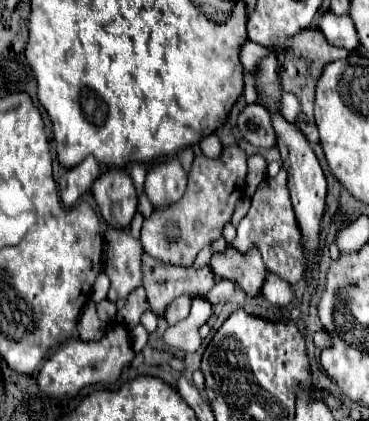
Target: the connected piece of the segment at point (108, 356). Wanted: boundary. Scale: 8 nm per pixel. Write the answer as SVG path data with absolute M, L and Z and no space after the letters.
M112 321L102 339L98 341L68 341L54 353L50 353L38 373L38 385L40 389L50 395L50 397L64 397L64 395L76 395L82 387L86 385L96 385L96 383L112 383L120 377L120 371L124 365L128 365L134 359L134 349L130 341L128 329Z

